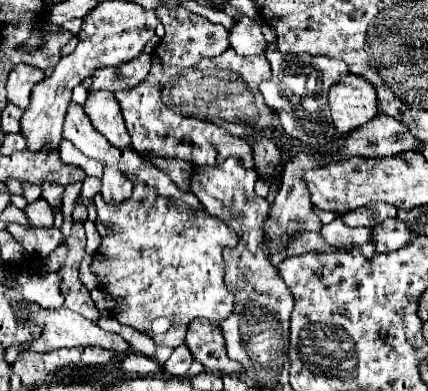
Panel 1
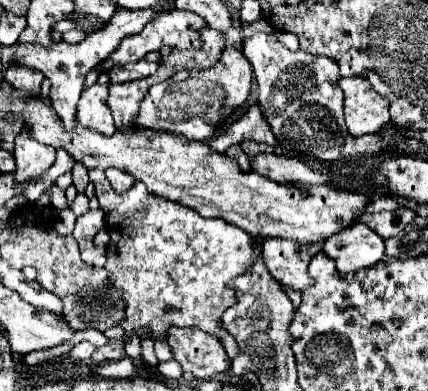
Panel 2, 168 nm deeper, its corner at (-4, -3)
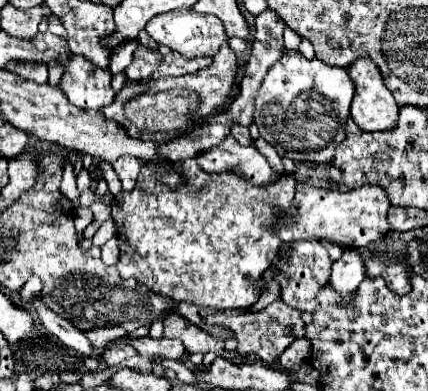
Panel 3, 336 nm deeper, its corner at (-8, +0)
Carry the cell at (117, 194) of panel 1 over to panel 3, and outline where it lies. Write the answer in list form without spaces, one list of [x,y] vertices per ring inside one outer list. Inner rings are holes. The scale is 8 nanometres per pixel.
[[[124,155],[114,163],[114,169],[116,169],[116,173],[118,173],[120,181],[122,181],[122,189],[132,191],[134,185],[136,185],[136,177],[138,177],[138,173],[142,169],[140,161],[136,161],[136,157]]]

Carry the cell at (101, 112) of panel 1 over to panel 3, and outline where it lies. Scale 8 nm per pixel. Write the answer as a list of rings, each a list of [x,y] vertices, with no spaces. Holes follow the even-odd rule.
[[[72,55],[58,85],[70,103],[80,109],[100,109],[114,101],[112,75],[80,55]]]

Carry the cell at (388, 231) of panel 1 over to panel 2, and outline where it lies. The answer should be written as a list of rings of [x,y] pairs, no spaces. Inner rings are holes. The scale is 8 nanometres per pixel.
[[[356,222],[352,228],[330,236],[324,244],[324,252],[334,258],[340,274],[348,274],[378,264],[384,258],[384,238],[366,224]]]

